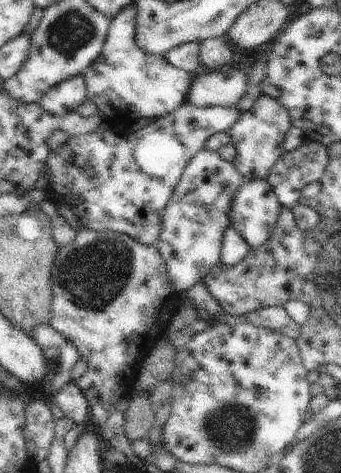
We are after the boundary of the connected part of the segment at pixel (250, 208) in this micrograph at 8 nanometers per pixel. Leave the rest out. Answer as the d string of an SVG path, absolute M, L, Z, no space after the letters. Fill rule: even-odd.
M266 180L245 181L233 195L229 207L231 227L243 235L250 248L260 247L272 235L281 212L281 203L274 193L275 187Z

